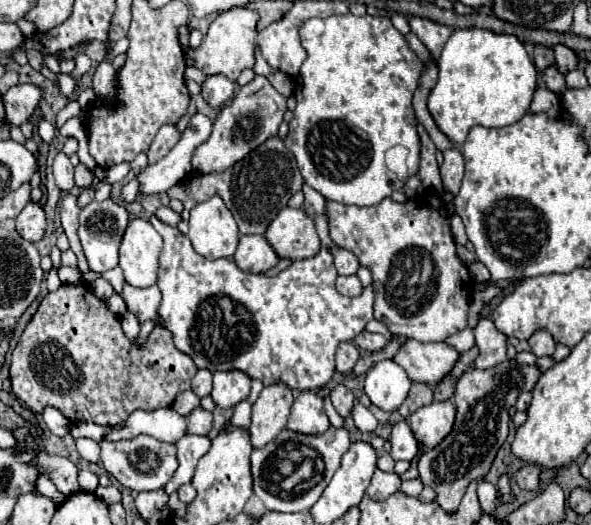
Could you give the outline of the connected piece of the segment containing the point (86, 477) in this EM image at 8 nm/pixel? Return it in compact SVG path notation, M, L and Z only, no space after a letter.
M79 470L79 486L87 492L95 492L95 488L99 486L97 476L91 470Z

